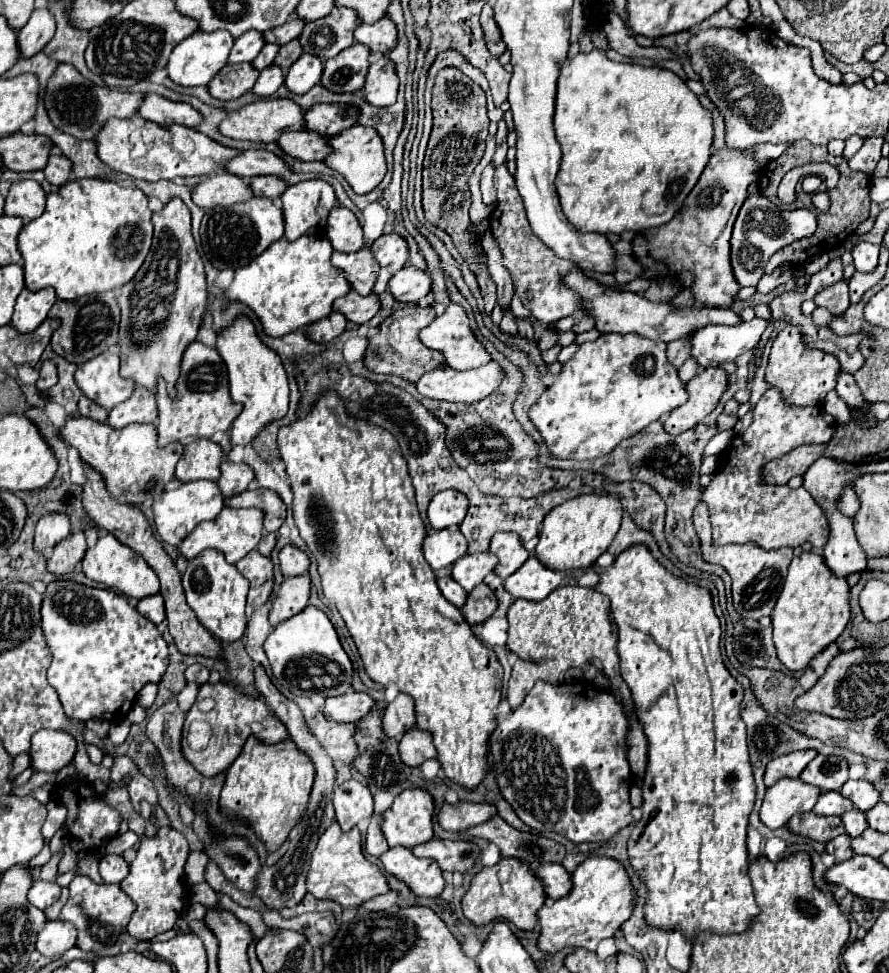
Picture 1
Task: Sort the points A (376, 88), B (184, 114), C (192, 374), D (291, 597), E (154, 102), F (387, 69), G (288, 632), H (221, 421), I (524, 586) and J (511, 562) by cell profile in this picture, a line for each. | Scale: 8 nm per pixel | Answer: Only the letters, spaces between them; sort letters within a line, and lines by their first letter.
A F
B E
C H
D
G
I
J

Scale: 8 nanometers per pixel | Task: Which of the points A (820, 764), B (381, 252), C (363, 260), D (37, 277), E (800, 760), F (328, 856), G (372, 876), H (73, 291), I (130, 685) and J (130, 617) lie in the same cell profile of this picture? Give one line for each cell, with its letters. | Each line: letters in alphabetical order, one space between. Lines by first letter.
A
B
C
D H
E
F G
I J

